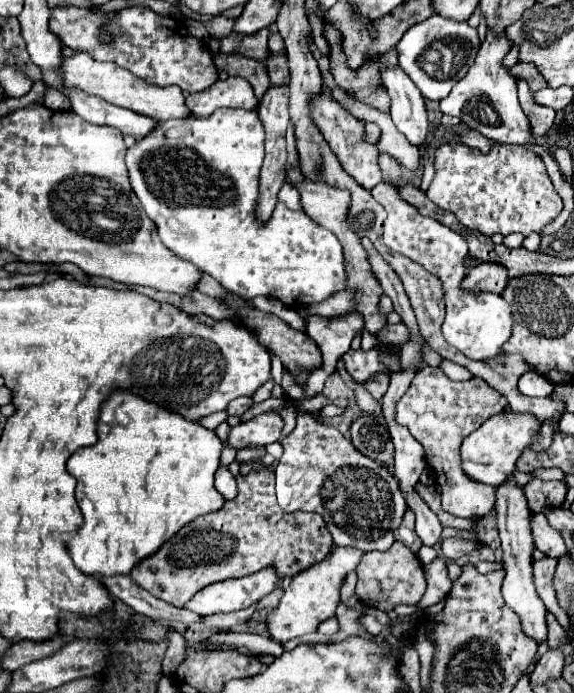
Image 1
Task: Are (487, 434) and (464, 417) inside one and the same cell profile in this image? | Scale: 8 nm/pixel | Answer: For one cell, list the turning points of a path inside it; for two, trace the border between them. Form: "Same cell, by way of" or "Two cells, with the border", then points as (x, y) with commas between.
Two cells, with the border (462, 465), (460, 449), (464, 439), (470, 433), (479, 429), (484, 421), (508, 409)

